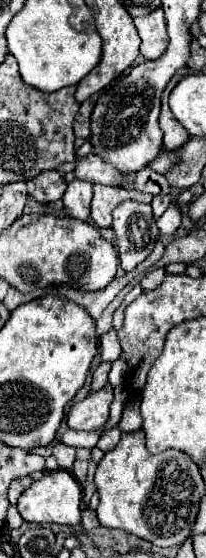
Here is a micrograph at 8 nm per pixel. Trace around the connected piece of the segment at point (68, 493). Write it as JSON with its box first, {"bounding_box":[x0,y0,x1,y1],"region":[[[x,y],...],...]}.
{"bounding_box":[17,471,81,525],"region":[[[47,471],[43,479],[33,481],[29,489],[17,499],[17,509],[25,521],[31,523],[61,523],[61,525],[79,525],[81,523],[81,487],[67,471]]]}

